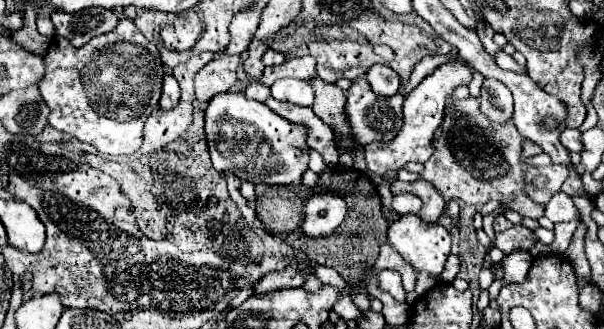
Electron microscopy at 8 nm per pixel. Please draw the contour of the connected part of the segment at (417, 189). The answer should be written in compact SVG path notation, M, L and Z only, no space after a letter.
M421 178L412 184L396 180L393 182L391 190L393 194L406 192L406 190L417 194L417 196L423 200L423 208L421 208L419 218L421 218L425 224L437 222L439 216L443 214L445 202L443 202L441 194L437 194L437 190L435 190L433 186L429 186L429 182L425 182L425 180L421 180Z

